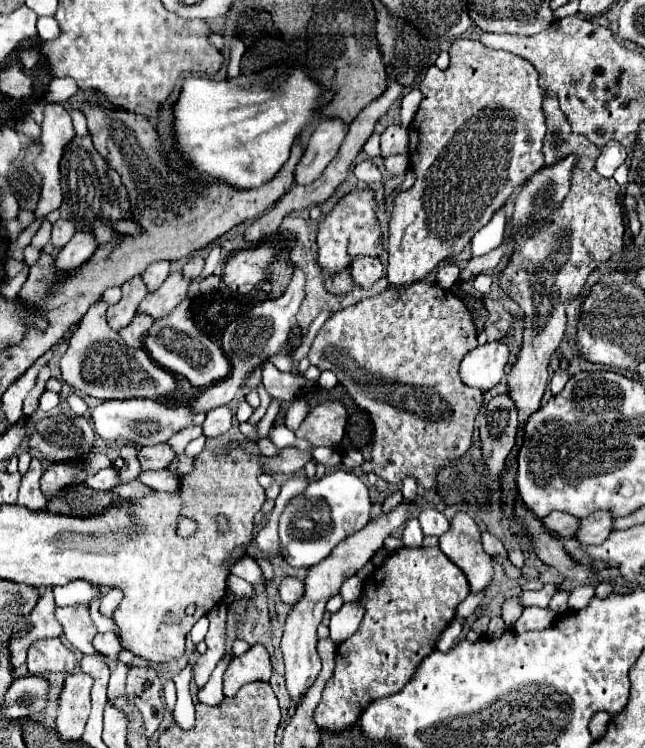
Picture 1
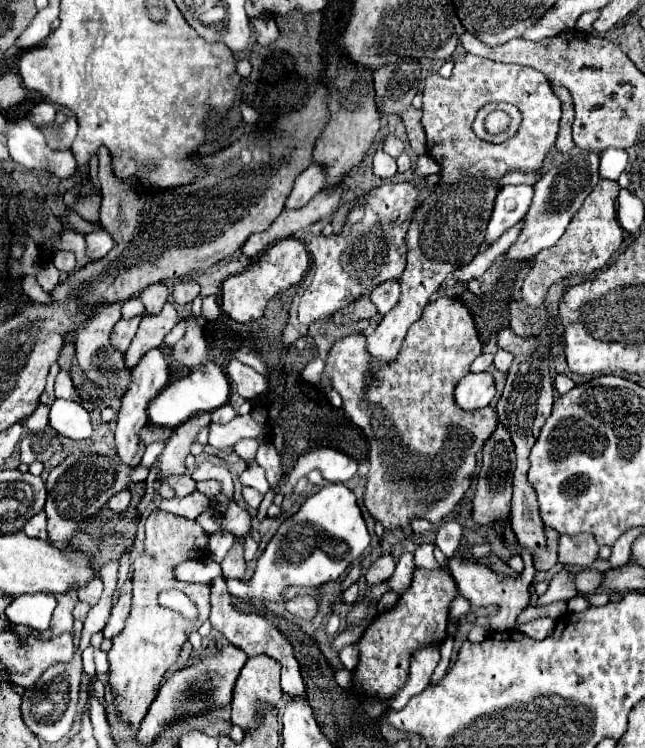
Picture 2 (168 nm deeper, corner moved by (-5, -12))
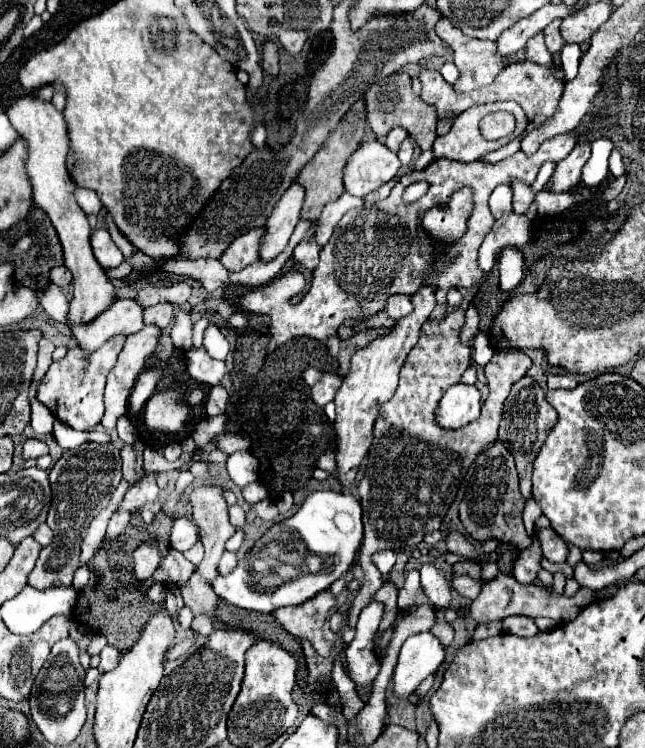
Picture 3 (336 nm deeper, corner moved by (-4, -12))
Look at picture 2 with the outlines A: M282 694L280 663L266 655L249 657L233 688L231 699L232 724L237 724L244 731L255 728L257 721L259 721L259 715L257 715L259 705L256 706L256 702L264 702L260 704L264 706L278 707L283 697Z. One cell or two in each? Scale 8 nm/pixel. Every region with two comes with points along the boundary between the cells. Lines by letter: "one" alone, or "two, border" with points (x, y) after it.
A: one

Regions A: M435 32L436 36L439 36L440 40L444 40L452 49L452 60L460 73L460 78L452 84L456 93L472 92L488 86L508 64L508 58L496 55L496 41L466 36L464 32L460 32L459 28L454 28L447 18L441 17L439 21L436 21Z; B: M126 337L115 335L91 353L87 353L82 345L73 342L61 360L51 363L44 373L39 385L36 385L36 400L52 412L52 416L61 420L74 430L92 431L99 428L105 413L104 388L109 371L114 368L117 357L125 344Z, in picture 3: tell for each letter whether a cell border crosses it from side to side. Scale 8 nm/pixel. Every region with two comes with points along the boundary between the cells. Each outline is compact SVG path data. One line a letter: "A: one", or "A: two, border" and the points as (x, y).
A: one
B: one

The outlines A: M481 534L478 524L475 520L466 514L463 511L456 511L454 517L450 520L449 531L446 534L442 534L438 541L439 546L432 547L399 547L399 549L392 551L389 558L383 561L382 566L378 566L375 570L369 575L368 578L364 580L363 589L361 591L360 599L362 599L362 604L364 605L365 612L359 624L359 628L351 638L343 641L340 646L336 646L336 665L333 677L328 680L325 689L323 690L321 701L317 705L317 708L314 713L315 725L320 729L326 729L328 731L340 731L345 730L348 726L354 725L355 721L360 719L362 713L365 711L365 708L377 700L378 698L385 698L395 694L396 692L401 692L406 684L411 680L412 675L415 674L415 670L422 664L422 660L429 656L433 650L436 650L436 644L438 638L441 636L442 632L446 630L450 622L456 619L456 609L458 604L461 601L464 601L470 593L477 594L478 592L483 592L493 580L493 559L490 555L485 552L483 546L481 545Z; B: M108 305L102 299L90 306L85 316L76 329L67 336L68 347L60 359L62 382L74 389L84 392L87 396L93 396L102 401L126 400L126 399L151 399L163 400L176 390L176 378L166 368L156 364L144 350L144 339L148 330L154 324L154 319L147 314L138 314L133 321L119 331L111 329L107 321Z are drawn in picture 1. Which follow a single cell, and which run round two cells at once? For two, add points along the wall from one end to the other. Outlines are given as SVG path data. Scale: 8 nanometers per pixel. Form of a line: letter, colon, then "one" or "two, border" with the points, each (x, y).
A: two, border (438, 546), (463, 574), (470, 592)
B: two, border (119, 331), (120, 337), (127, 345), (143, 349)

